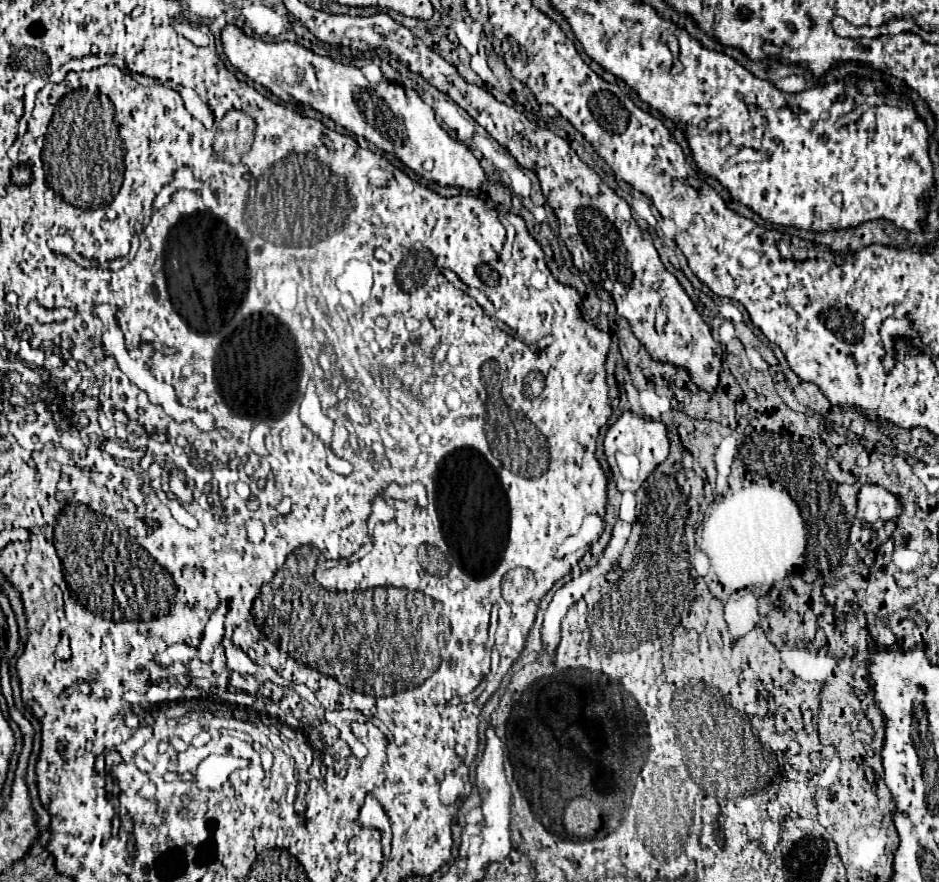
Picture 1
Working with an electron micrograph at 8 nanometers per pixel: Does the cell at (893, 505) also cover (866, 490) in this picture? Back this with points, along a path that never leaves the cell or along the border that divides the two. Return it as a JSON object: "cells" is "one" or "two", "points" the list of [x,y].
{"cells":"one","points":[[892,504]]}

